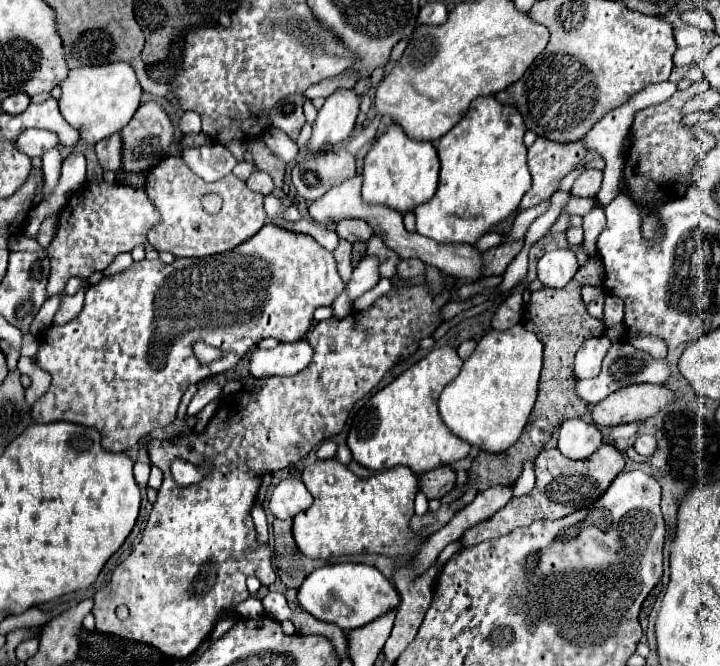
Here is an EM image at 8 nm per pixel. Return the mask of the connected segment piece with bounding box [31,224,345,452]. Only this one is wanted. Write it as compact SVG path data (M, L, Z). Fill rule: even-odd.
M265 224L253 238L249 238L247 242L239 244L237 248L225 252L225 254L215 254L209 258L175 258L173 264L163 264L161 260L141 260L141 262L133 262L127 270L115 274L115 276L105 276L101 280L101 284L87 288L85 292L85 306L81 310L81 314L63 324L63 326L51 326L45 332L45 344L41 344L39 354L37 354L37 364L47 370L51 374L51 386L49 390L33 404L33 420L47 424L47 422L57 422L57 420L65 420L65 422L75 422L75 424L83 424L83 426L91 426L97 428L103 436L103 446L111 452L125 452L127 448L133 448L141 442L143 436L147 436L149 432L157 430L157 428L165 428L169 426L175 418L177 418L177 408L179 402L185 394L185 390L189 388L189 384L199 384L201 380L221 374L229 368L233 368L243 354L255 346L259 340L263 338L277 338L279 342L297 342L301 338L305 338L305 334L309 332L311 324L313 324L313 312L319 306L331 306L333 300L343 292L345 284L337 274L337 266L335 266L335 258L331 252L327 252L325 248L321 248L309 234L301 234L301 232L291 232L285 230L281 226L275 224ZM201 340L209 346L215 346L221 350L221 358L217 362L211 362L207 366L201 366L195 352L193 352L193 344Z

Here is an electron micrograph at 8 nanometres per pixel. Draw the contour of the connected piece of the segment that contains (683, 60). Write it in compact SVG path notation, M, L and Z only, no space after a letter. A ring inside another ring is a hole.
M679 48L673 56L673 62L677 68L687 68L693 62L693 50L691 48Z

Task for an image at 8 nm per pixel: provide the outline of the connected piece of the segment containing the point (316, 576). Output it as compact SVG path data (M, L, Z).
M341 562L341 564L327 564L309 574L301 588L297 590L297 600L303 610L315 616L321 622L333 622L341 630L349 632L361 628L379 616L397 610L401 596L395 584L385 578L375 566L369 564L355 564L355 562Z

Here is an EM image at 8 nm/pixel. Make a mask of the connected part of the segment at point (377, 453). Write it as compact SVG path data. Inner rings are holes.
M441 346L371 396L351 422L347 446L353 452L353 460L369 470L387 470L405 464L413 472L427 472L463 460L469 454L471 444L451 434L437 410L437 396L457 378L461 366L463 360L457 356L457 350Z

